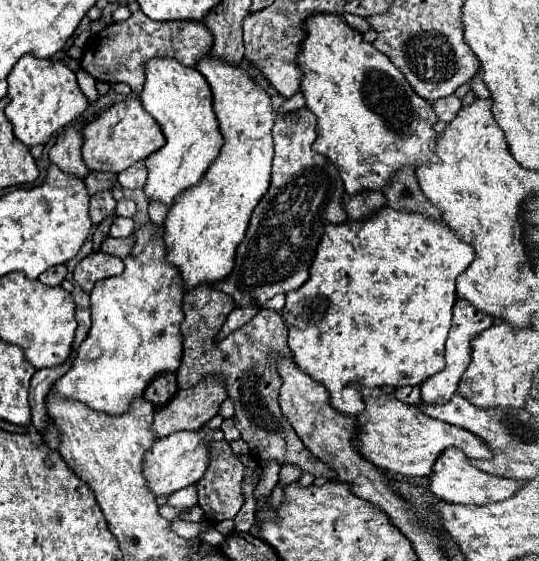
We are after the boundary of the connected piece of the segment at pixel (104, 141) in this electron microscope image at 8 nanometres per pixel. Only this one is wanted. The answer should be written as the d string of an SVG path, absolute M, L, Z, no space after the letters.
M126 99L122 103L112 105L108 111L98 115L92 123L84 127L84 145L82 155L90 171L112 171L120 173L128 169L140 159L146 159L154 151L164 145L164 133L160 125L148 115L140 103L140 99Z

